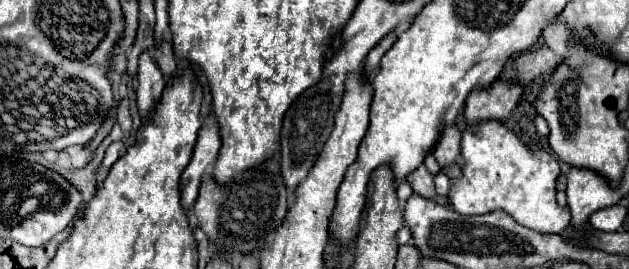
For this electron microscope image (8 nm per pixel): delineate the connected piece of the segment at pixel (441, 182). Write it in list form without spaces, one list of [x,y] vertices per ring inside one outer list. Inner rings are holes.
[[[445,169],[439,171],[439,173],[435,175],[435,191],[437,191],[439,195],[447,195],[447,193],[449,193],[449,185],[451,185],[451,179],[447,177]]]

